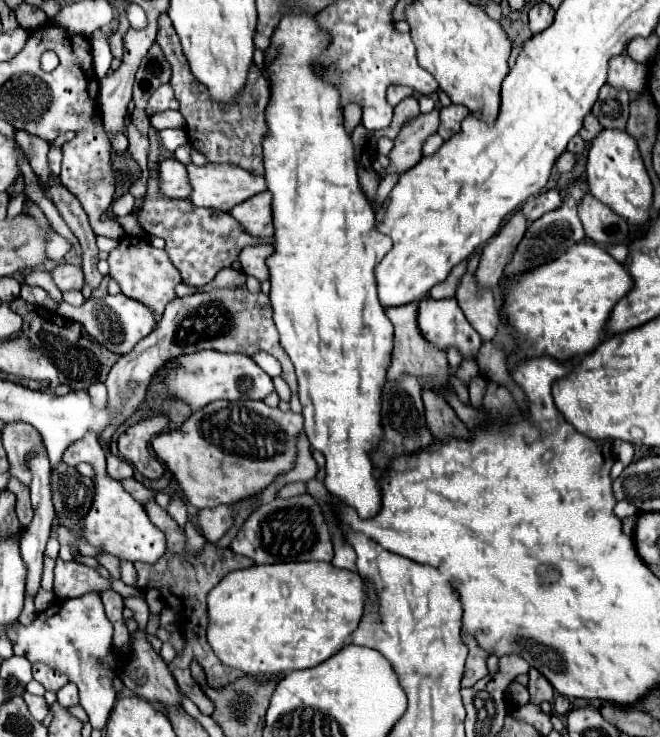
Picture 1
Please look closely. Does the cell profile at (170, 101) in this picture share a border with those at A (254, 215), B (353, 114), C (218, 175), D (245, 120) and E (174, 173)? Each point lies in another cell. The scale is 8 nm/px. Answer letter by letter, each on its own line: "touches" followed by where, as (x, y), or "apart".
A: apart
B: apart
C: apart
D: touches (174, 95)
E: apart

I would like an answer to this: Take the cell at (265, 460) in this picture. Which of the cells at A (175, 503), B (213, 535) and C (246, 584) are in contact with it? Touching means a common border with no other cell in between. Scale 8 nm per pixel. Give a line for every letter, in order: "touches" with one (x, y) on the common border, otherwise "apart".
A: touches (186, 500)
B: touches (215, 506)
C: apart

